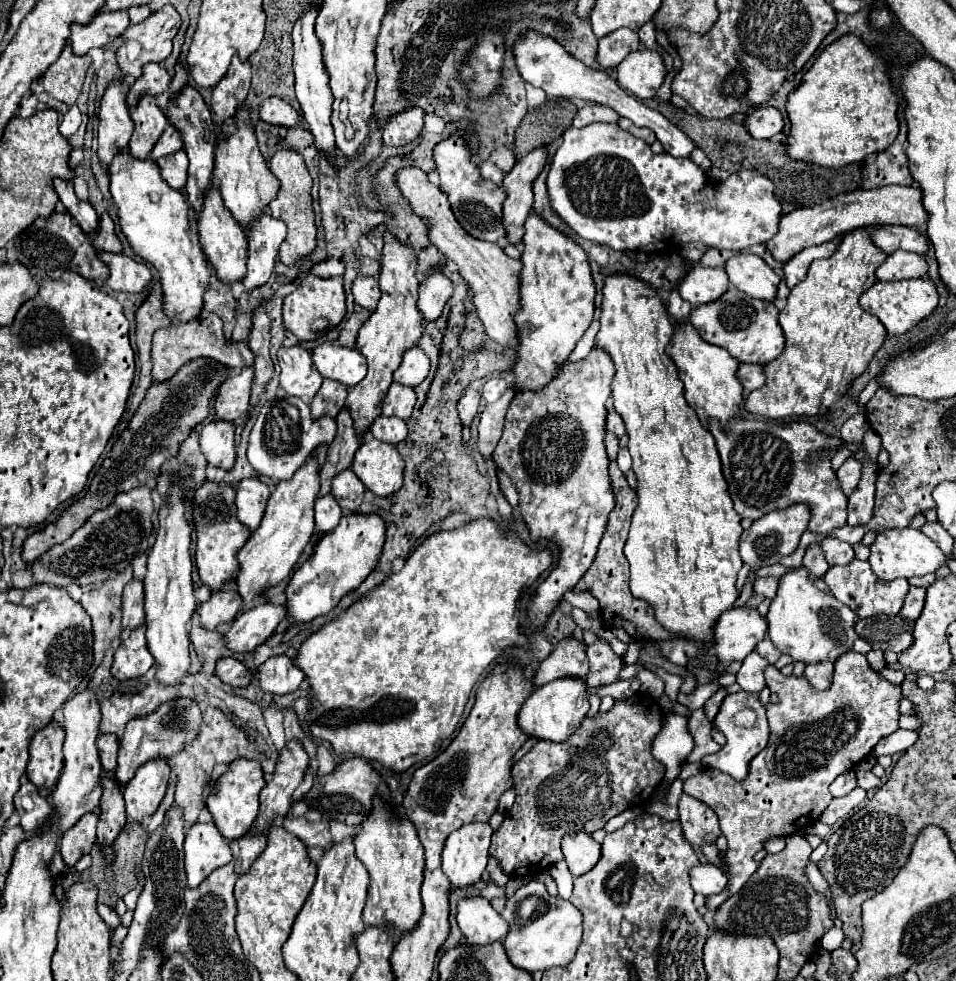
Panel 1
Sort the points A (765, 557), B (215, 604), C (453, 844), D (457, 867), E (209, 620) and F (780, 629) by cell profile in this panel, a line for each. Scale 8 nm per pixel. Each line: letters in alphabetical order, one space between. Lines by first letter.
A
B E
C D
F

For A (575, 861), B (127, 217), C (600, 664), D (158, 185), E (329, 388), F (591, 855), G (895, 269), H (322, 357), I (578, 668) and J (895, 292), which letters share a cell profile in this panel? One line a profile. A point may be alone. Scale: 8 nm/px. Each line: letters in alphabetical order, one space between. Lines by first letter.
A F
B D
C
E
G
H
I
J

